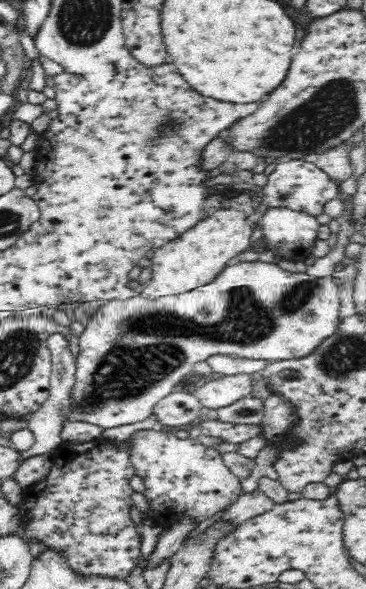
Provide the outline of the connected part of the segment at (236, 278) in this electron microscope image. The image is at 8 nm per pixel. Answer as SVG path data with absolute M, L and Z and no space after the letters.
M263 261L239 262L224 267L218 274L218 277L208 283L194 288L192 291L180 293L178 295L168 295L157 299L146 299L140 295L134 295L123 301L112 300L97 304L94 312L84 321L84 331L79 336L79 352L75 359L76 373L75 384L70 390L71 408L65 419L68 421L85 421L99 425L104 429L112 429L112 427L120 427L120 425L130 425L130 423L138 423L144 421L153 414L156 404L165 398L169 393L176 389L178 383L183 382L184 377L193 373L192 368L200 361L207 361L211 355L231 355L246 359L264 359L269 363L275 361L284 361L286 359L300 359L310 355L324 339L334 335L340 325L340 296L338 286L341 280L337 280L332 276L328 277L312 277L306 272L290 272L284 270L274 263L264 263Z

